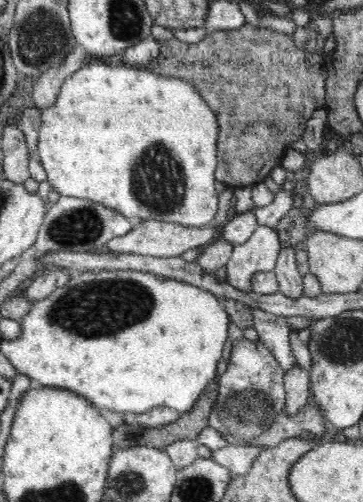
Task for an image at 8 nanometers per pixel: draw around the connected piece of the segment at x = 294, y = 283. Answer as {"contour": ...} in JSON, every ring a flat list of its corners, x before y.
{"contour":[[294,246,285,247,280,250,278,257,276,257,274,272,279,281,279,291,282,294,290,299,298,299,302,295,303,275,298,271]]}

